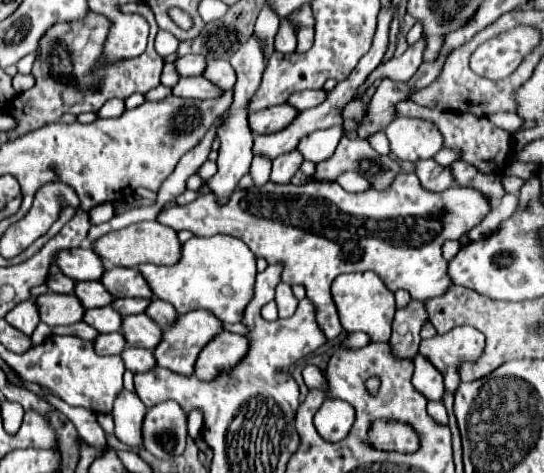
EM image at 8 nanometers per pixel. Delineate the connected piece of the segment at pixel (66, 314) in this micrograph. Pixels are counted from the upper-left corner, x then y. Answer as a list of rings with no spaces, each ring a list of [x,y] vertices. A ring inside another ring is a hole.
[[[47,292],[37,298],[39,314],[45,324],[53,326],[69,326],[83,320],[85,308],[75,294],[55,294]]]

